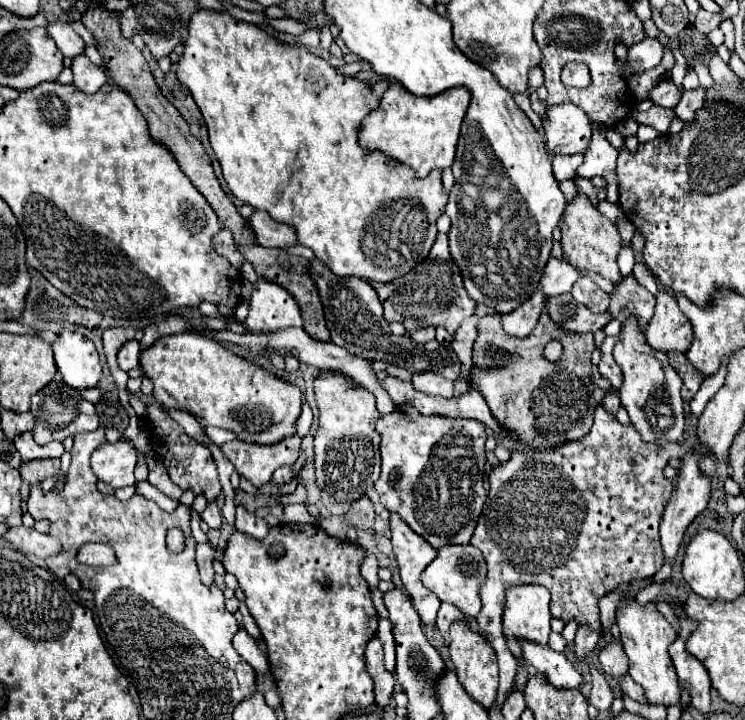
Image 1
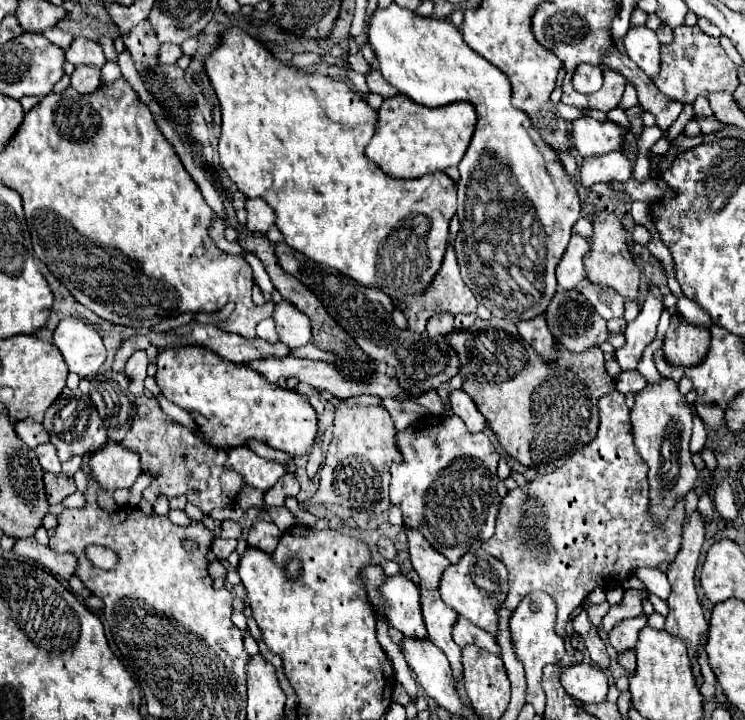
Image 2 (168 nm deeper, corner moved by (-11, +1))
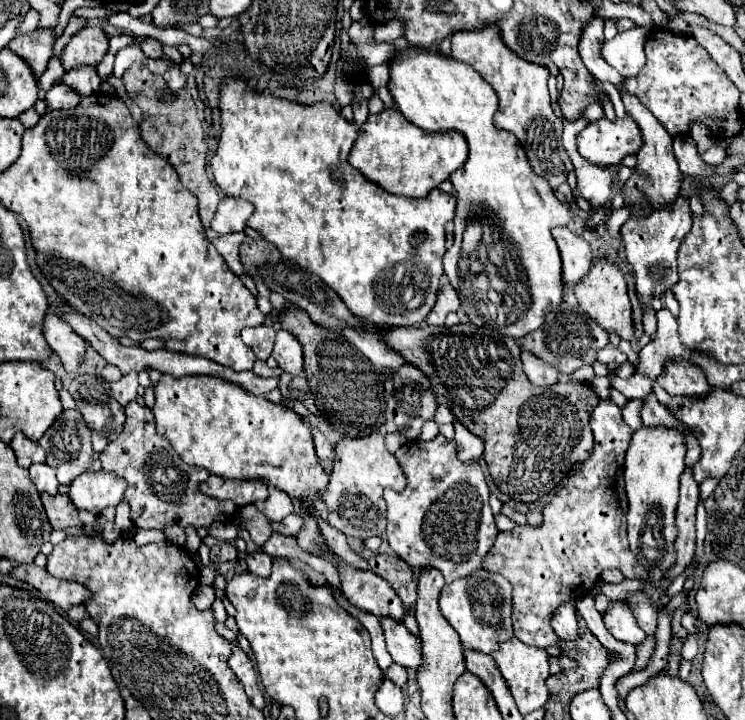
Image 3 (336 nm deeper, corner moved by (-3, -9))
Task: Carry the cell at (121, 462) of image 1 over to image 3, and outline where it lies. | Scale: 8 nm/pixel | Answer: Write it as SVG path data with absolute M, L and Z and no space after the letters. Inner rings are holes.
M88 472L80 474L68 492L68 498L76 506L76 510L88 510L96 515L96 521L102 528L106 524L106 519L101 513L108 506L118 506L124 494L124 480L116 478L114 474L108 472Z

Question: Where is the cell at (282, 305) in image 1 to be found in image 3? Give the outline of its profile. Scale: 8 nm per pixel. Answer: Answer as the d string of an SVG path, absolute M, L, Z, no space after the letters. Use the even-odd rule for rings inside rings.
M280 330L276 334L276 344L274 344L272 356L276 358L276 362L282 368L282 372L288 372L292 378L298 376L304 370L304 364L302 364L302 346L286 330Z

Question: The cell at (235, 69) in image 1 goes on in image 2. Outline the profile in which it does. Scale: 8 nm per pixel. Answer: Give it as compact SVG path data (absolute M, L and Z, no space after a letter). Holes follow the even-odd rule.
M228 26L220 34L216 48L204 60L204 70L206 70L210 84L220 100L220 110L222 110L222 136L218 142L220 164L226 170L226 174L230 176L230 180L238 186L238 190L246 198L262 198L274 208L276 218L278 218L276 226L284 234L284 240L288 246L306 254L308 258L316 260L318 264L326 264L330 268L336 268L338 272L358 280L364 286L380 288L392 300L398 300L400 296L408 296L414 292L422 292L428 286L428 280L432 280L432 276L438 272L438 268L442 264L446 244L448 244L448 224L456 212L456 182L446 172L434 172L434 174L422 176L418 180L400 180L400 178L392 178L390 174L384 174L382 168L376 166L374 162L370 162L364 154L364 146L374 136L374 130L378 124L378 112L372 106L368 106L366 98L362 94L354 92L342 80L334 80L334 78L322 76L318 72L316 74L302 74L298 68L280 62L262 42L252 38L242 28Z

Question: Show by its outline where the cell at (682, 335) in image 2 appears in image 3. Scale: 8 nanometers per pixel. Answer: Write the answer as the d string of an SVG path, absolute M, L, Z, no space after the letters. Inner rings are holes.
M670 362L656 380L670 396L702 398L710 392L704 372L688 362Z

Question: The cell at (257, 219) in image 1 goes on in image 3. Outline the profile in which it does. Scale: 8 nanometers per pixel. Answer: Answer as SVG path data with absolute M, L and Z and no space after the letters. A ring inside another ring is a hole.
M226 196L220 200L216 214L212 218L210 228L218 234L232 234L232 232L244 232L246 220L252 214L252 204L244 198L232 198Z

